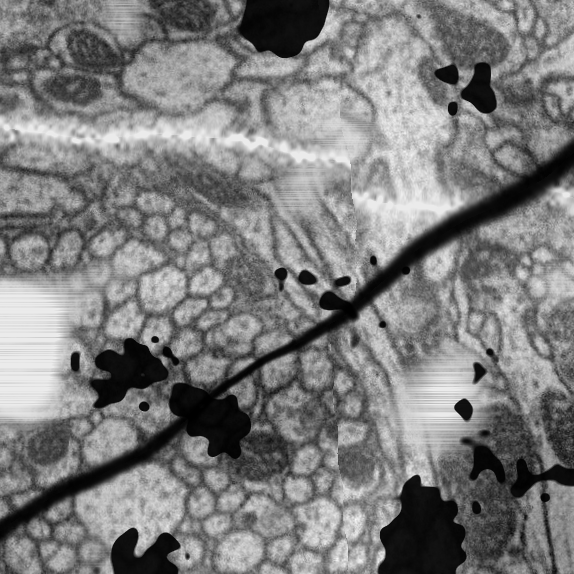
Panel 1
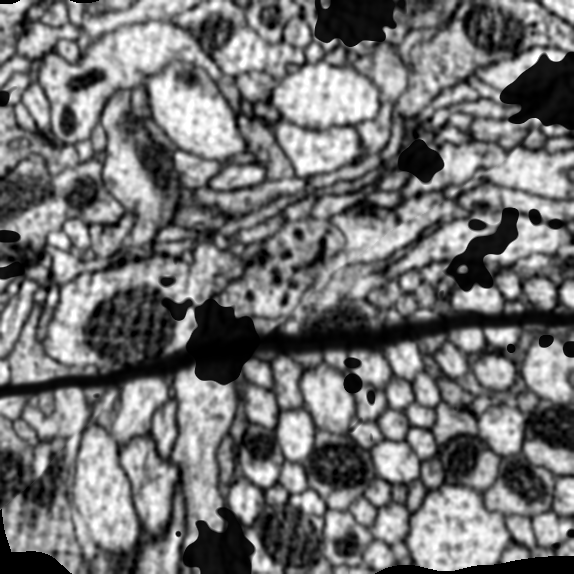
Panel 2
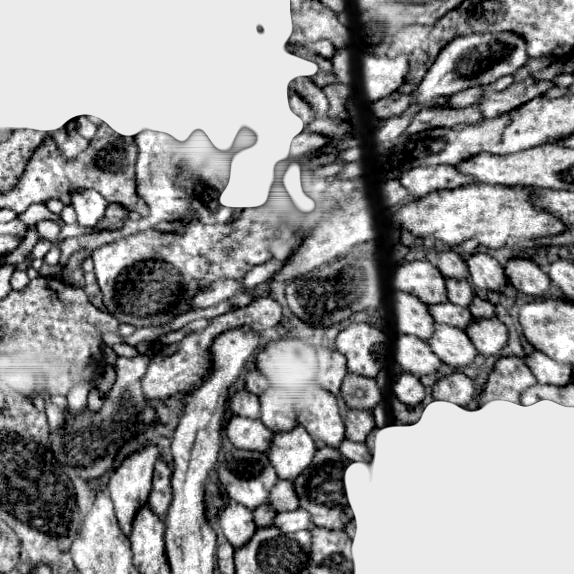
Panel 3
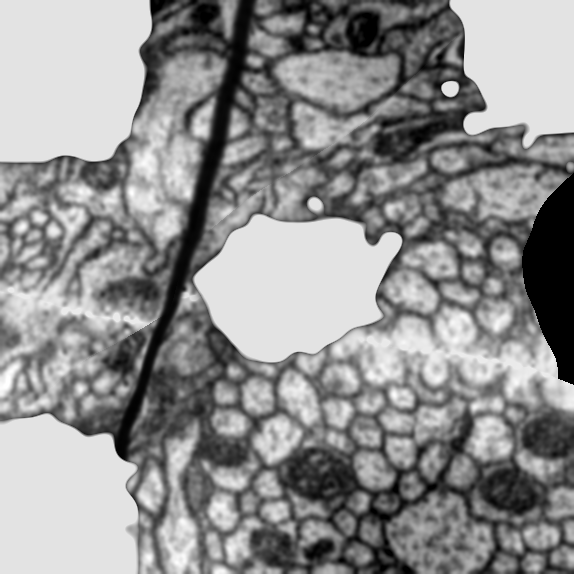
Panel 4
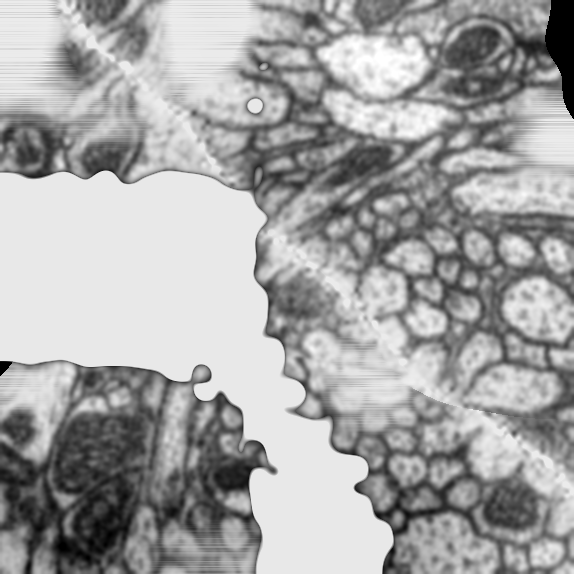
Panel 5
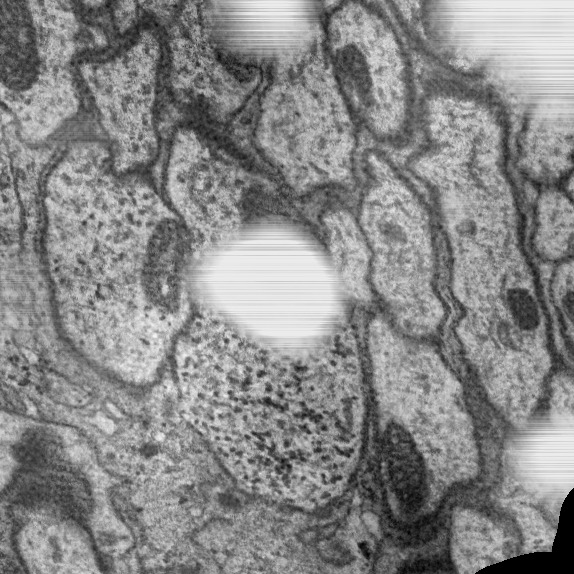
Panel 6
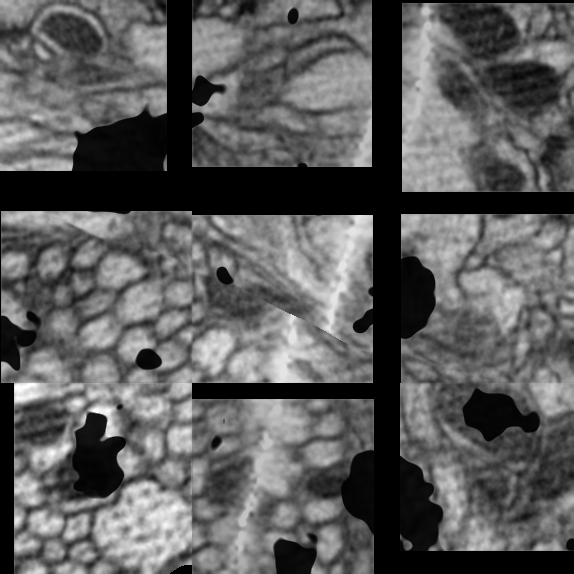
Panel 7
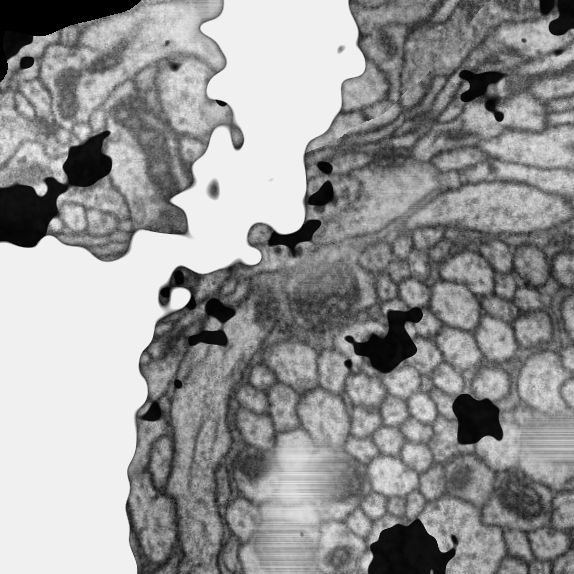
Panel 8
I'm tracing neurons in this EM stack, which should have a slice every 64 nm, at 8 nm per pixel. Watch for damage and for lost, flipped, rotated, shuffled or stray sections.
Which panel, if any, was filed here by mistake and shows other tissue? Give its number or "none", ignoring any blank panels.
6

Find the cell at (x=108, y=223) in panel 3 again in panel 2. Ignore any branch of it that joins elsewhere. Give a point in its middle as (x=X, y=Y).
(x=106, y=242)

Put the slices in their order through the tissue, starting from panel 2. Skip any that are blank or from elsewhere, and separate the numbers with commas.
2, 8, 3, 4, 7, 5, 1

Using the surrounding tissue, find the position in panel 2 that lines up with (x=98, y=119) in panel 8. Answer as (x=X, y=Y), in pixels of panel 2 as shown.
(x=98, y=132)

